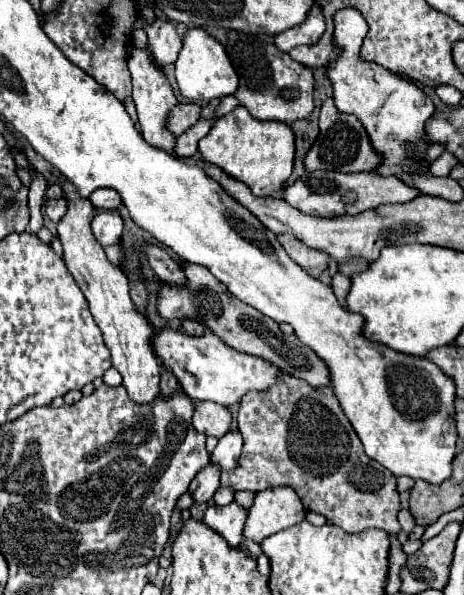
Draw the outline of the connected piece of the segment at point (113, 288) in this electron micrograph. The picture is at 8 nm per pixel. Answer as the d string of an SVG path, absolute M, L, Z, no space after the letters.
M61 177L59 185L67 201L67 211L57 223L57 237L63 245L63 259L67 263L67 269L81 287L95 321L103 331L105 343L113 357L113 367L123 375L123 387L127 389L129 399L137 405L149 405L159 395L159 375L161 375L161 365L153 355L151 343L147 343L149 337L153 337L153 327L149 325L143 313L135 311L133 301L129 297L129 281L125 279L125 273L121 271L121 267L109 263L105 249L93 237L89 223L97 213L95 207L91 205L89 199L83 199L79 195L77 187L67 177Z

